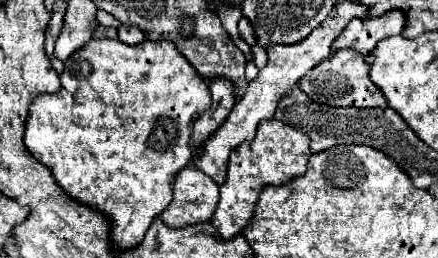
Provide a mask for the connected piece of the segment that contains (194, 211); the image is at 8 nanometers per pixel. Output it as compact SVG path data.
M187 166L177 174L173 184L173 200L163 210L161 220L171 228L185 228L209 222L219 204L219 186L195 166Z

